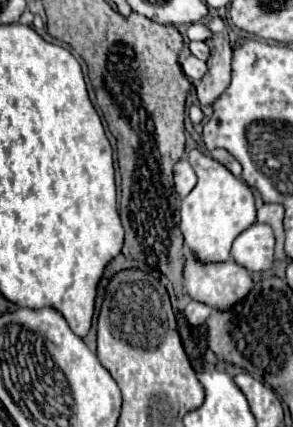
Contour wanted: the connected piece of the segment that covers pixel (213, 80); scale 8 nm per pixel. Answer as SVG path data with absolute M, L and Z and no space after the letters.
M212 19L208 23L214 37L208 41L210 59L208 59L208 75L196 87L198 101L204 107L212 107L218 97L222 97L230 85L230 59L232 47L228 41L228 29L220 19Z

